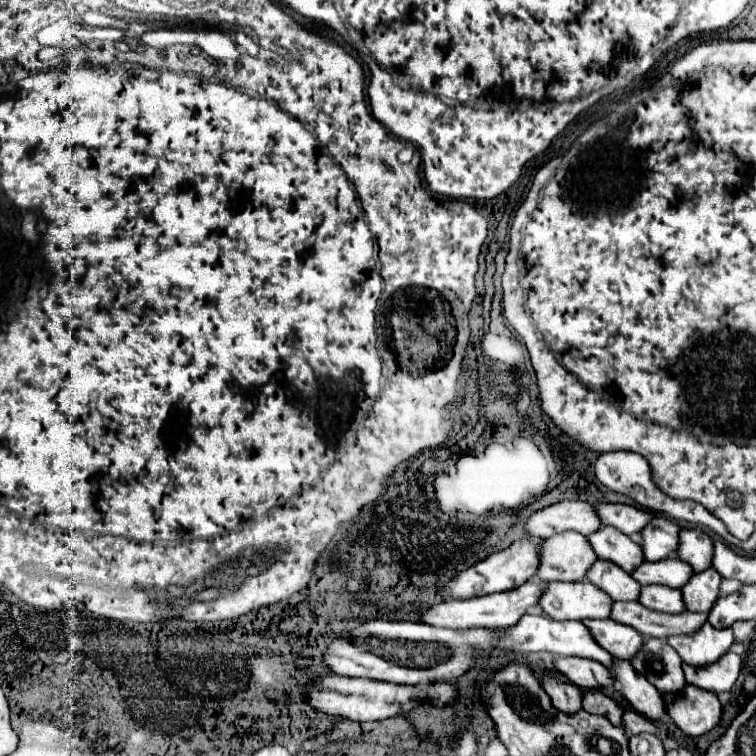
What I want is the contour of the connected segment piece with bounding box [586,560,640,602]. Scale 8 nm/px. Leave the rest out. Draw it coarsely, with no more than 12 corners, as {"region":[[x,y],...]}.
{"region":[[596,560],[586,572],[612,600],[638,600],[638,582],[612,562]]}

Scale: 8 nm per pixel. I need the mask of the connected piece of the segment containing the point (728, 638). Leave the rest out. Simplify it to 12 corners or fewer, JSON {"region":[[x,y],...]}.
{"region":[[708,622],[688,636],[666,640],[690,666],[722,658],[734,642],[732,628]]}

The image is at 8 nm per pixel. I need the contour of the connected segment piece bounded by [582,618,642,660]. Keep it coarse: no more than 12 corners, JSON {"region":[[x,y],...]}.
{"region":[[610,618],[584,620],[592,638],[616,658],[642,646],[634,628]]}

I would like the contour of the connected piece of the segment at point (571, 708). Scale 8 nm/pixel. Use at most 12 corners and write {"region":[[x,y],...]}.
{"region":[[544,674],[542,688],[560,712],[582,710],[582,688]]}

